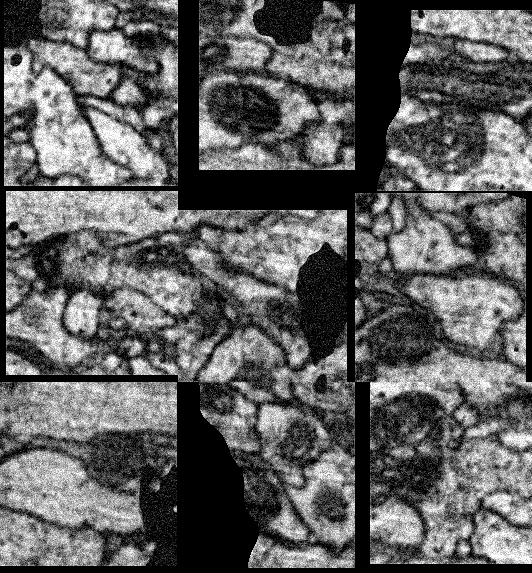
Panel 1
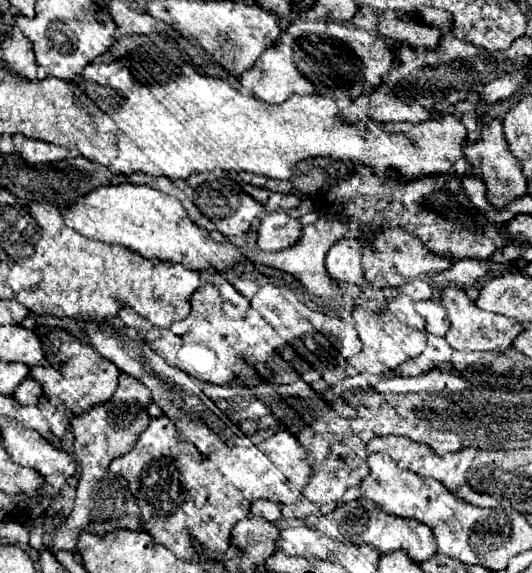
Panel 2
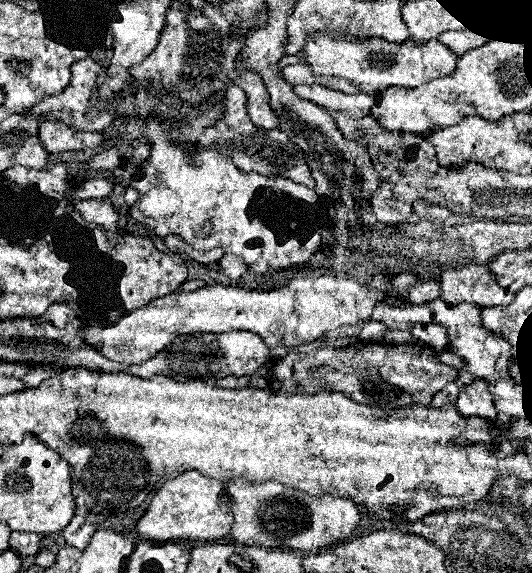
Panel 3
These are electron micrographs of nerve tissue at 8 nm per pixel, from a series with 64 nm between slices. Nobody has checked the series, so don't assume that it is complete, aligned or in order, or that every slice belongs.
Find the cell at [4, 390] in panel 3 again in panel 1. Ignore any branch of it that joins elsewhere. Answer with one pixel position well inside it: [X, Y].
[477, 53]

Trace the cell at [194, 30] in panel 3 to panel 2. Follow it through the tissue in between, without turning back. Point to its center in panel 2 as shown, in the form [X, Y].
[185, 495]

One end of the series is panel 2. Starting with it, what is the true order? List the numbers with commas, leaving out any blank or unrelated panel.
2, 1, 3

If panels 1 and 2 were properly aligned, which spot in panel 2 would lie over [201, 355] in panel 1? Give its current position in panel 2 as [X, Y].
[113, 445]

